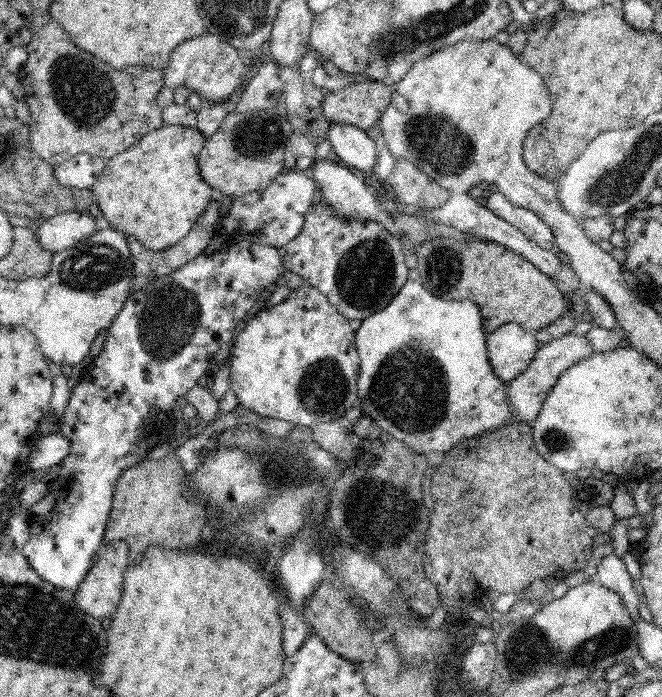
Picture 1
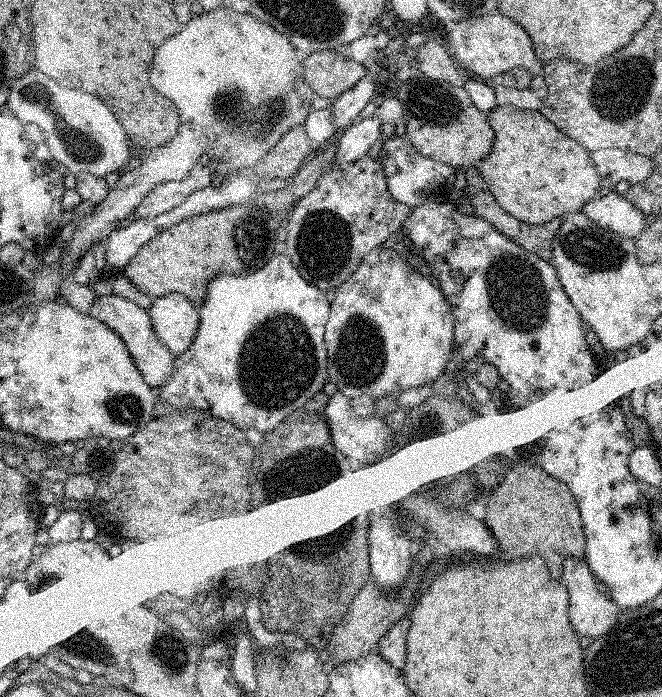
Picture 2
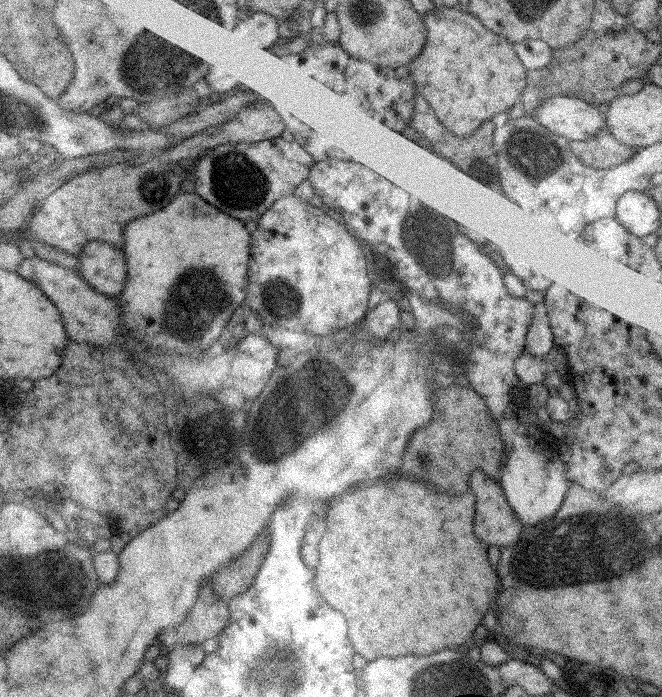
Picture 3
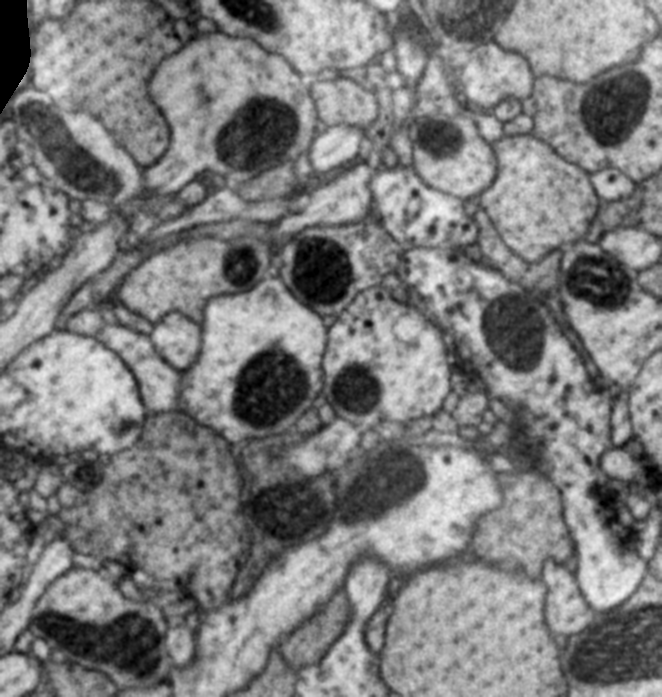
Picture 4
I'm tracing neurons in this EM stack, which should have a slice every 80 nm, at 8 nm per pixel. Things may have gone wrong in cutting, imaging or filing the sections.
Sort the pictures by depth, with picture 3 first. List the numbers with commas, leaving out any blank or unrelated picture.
3, 4, 1, 2

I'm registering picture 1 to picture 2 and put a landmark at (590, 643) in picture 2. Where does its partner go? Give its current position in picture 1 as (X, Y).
(101, 616)

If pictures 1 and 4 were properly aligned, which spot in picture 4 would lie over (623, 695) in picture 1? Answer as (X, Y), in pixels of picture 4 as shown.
(39, 675)

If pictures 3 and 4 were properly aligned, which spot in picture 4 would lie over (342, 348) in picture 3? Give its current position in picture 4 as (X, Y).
(420, 436)

